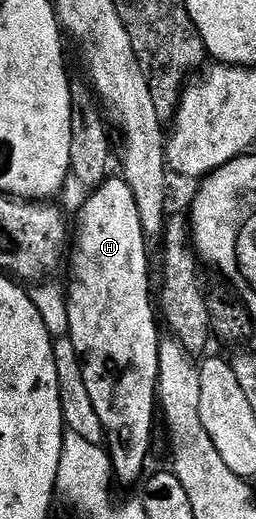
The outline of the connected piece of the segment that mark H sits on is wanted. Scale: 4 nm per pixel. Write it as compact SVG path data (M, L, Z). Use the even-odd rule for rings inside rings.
M106 178L105 181L100 184L98 188L92 189L88 193L86 198L86 204L82 206L81 212L78 212L75 216L75 221L77 221L77 228L75 224L75 239L71 244L71 260L73 256L73 265L69 268L69 284L67 283L67 318L69 319L69 331L67 333L67 338L70 342L75 346L75 350L79 354L79 358L81 359L81 365L83 366L83 382L87 382L87 391L91 393L91 402L95 406L95 411L99 414L99 422L103 422L103 426L105 427L105 438L107 441L107 451L109 453L110 460L113 461L113 470L118 481L121 480L125 484L133 484L137 479L141 476L141 471L145 468L145 463L149 460L149 447L153 444L153 415L158 415L159 412L159 401L157 398L157 375L159 374L159 346L161 345L162 337L160 335L157 336L157 320L159 324L159 316L153 313L153 306L155 310L155 296L149 293L149 248L145 243L147 243L147 237L145 235L145 231L143 230L143 222L139 222L139 207L136 205L135 195L131 192L131 187L127 184L127 182L122 178Z

